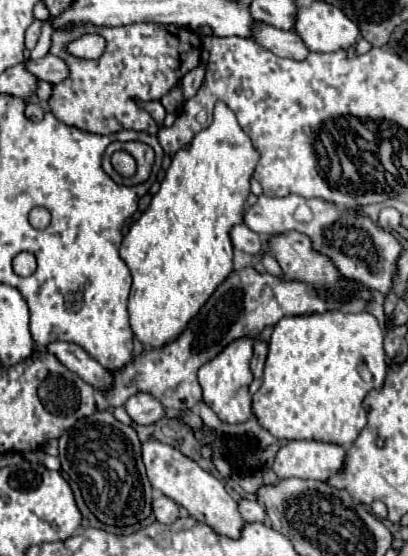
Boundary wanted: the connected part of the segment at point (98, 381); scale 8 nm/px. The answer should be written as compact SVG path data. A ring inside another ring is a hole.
M55 340L49 344L49 354L53 354L63 366L67 366L71 372L79 374L85 382L91 382L91 386L111 386L111 374L105 370L97 360L93 360L81 346L73 342L61 342Z

